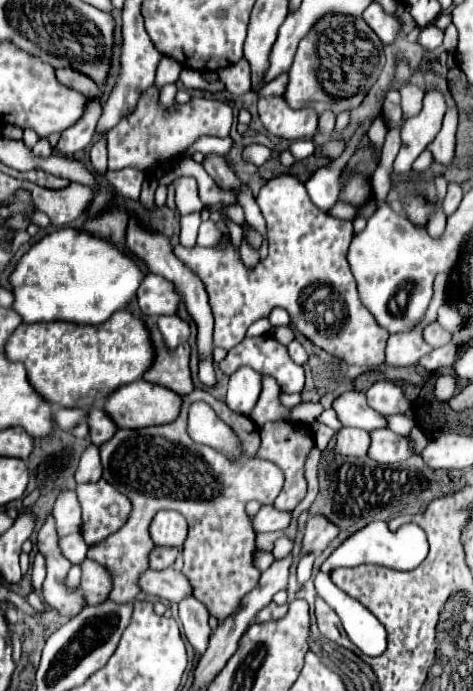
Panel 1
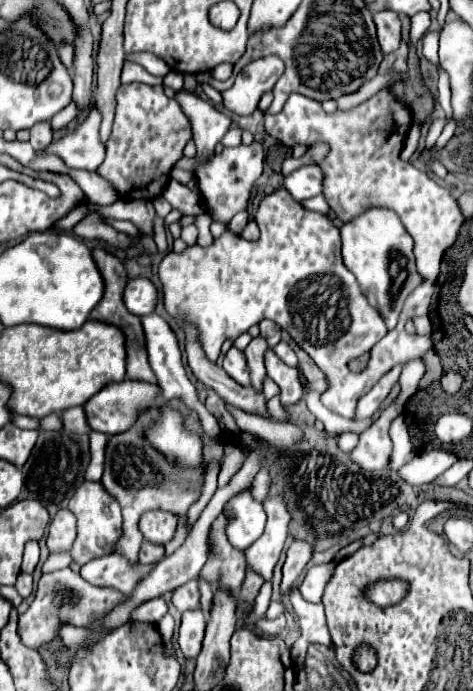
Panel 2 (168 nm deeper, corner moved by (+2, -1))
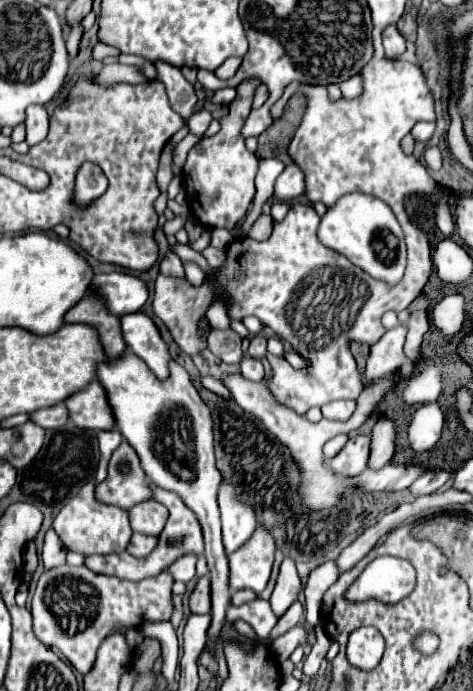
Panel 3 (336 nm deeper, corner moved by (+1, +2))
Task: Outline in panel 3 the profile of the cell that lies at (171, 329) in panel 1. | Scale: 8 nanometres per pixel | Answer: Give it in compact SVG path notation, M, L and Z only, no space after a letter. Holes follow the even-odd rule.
M143 312L125 314L119 320L121 320L121 332L127 348L135 352L139 358L143 358L157 378L163 380L165 376L169 376L167 362L171 360L171 356L153 320Z

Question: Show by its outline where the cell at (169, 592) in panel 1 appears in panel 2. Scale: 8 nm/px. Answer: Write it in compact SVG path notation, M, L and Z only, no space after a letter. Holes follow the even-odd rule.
M188 581L182 587L178 587L172 593L172 603L178 611L186 609L198 609L200 607L200 591L198 591L198 581Z

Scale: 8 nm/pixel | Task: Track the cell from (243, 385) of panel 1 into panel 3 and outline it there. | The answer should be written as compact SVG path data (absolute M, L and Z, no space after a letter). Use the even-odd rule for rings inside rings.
M211 328L209 336L207 336L207 346L215 356L219 356L227 364L239 364L243 360L241 336L231 328L227 328L227 330Z

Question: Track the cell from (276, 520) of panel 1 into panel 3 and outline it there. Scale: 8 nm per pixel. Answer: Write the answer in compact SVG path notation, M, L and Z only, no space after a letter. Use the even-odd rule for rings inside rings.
M221 482L219 488L219 512L223 526L223 546L225 552L231 554L239 546L243 546L249 536L255 532L257 520L251 506L241 504L235 498L235 488L227 482Z

